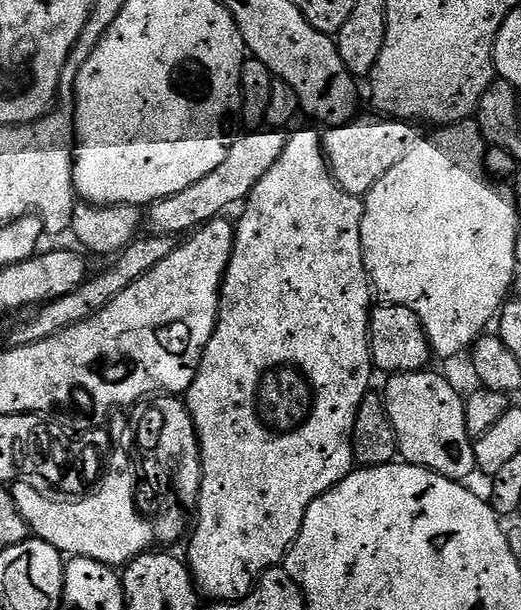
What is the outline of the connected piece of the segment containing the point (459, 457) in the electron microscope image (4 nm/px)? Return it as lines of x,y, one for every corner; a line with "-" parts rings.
432,371
417,373
396,373
390,378
385,392
387,414
391,417
393,431
397,435
399,457
408,465
420,465
431,469
451,481
466,482
475,468
475,443
465,423
465,407
467,406
464,394
458,393
445,378

